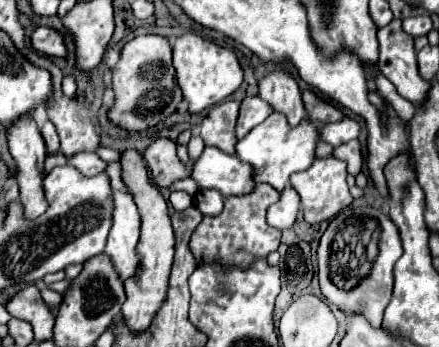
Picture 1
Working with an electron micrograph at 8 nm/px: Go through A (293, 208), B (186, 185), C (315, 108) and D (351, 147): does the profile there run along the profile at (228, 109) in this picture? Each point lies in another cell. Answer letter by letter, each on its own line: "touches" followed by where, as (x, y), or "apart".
A: apart
B: apart
C: apart
D: apart

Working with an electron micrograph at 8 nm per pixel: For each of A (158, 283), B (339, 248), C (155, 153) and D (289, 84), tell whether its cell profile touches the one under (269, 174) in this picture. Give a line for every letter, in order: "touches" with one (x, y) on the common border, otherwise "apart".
A: apart
B: apart
C: apart
D: touches (287, 119)

